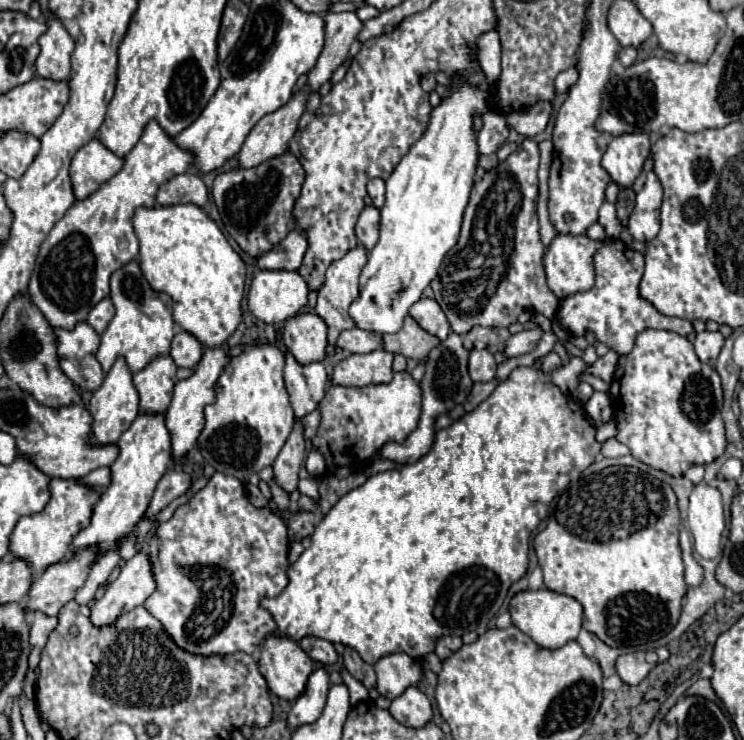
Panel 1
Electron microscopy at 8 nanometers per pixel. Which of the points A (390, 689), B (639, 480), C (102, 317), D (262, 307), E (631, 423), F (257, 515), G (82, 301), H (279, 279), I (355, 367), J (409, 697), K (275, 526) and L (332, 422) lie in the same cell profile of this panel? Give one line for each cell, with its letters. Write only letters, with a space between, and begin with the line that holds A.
A
B
C
D H
E
F K
G
I
J
L

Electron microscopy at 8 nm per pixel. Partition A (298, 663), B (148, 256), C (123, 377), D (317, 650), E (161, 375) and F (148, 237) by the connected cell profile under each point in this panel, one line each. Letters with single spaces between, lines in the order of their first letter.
A
B F
C
D
E

